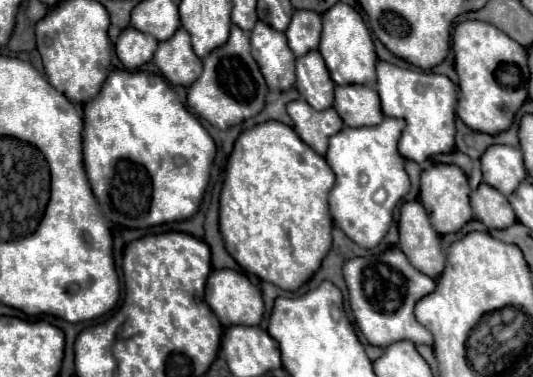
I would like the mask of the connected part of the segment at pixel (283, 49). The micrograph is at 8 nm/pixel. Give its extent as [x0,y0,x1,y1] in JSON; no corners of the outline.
[250,21,294,91]

